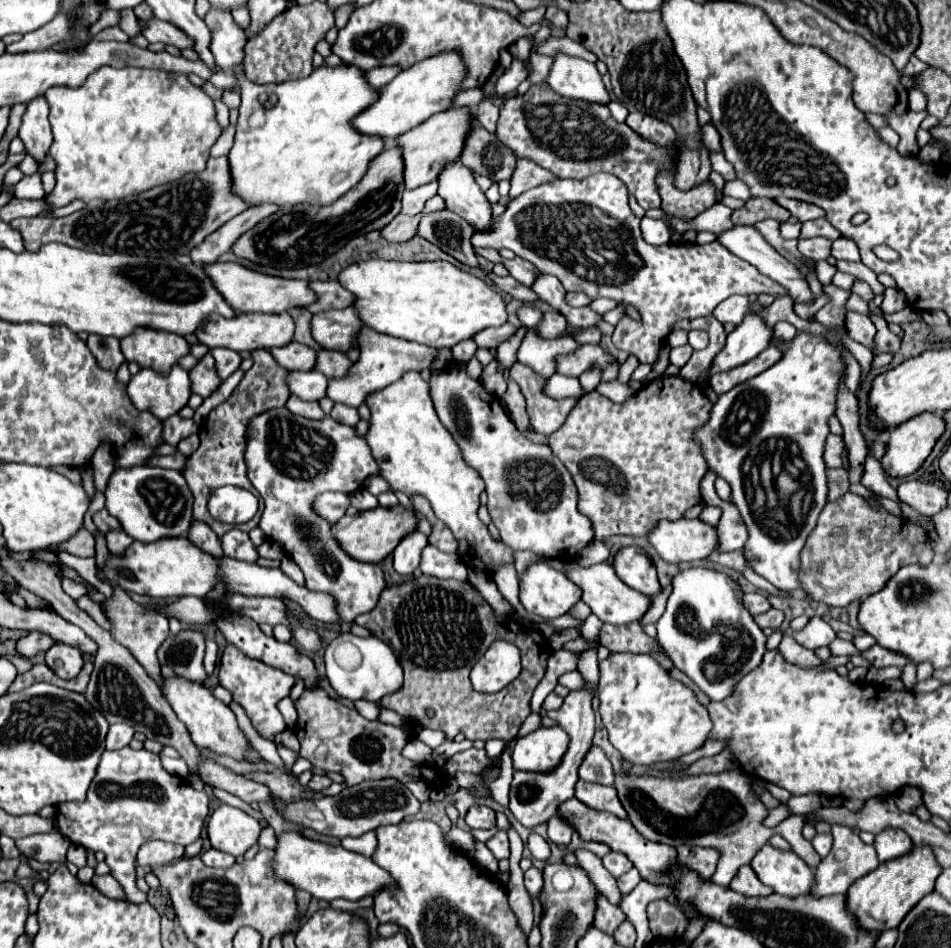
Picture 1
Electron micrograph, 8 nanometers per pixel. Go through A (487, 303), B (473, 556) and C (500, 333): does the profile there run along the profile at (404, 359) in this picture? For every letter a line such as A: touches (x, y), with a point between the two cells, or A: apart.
A: touches (399, 338)
B: touches (391, 383)
C: apart

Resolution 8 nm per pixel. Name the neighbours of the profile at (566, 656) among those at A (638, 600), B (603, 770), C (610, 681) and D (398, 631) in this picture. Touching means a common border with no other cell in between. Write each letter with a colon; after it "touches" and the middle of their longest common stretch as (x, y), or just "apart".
A: apart
B: apart
C: apart
D: touches (539, 681)

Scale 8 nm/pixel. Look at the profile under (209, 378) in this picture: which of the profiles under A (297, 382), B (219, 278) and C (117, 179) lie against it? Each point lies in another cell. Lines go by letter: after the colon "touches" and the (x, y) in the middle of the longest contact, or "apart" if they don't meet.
A: apart
B: apart
C: apart

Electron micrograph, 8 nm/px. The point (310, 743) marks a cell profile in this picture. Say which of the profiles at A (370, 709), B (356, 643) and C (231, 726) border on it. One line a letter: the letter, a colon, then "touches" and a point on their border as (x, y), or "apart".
A: touches (362, 715)
B: touches (345, 700)
C: apart

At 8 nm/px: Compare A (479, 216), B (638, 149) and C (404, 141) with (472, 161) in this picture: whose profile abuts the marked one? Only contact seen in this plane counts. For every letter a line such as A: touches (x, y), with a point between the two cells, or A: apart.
A: touches (466, 166)
B: touches (506, 146)
C: touches (466, 139)

